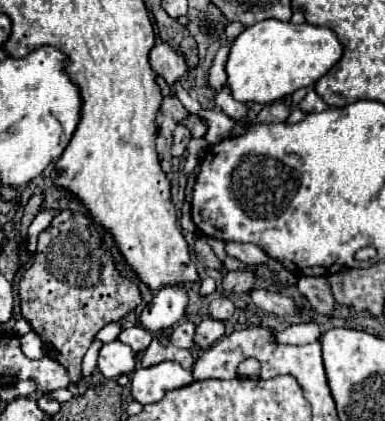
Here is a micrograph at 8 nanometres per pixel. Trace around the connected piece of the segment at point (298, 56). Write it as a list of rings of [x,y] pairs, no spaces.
[[[265,19],[247,27],[231,45],[227,61],[227,85],[237,101],[273,103],[293,95],[301,87],[313,85],[343,57],[343,45],[329,27],[311,23],[293,25],[289,21]]]

